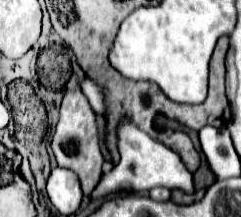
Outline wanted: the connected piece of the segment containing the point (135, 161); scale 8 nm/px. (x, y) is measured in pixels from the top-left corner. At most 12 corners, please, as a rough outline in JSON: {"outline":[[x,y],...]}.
{"outline":[[132,123],[118,131],[120,163],[92,197],[168,187],[194,191],[192,173]]}

